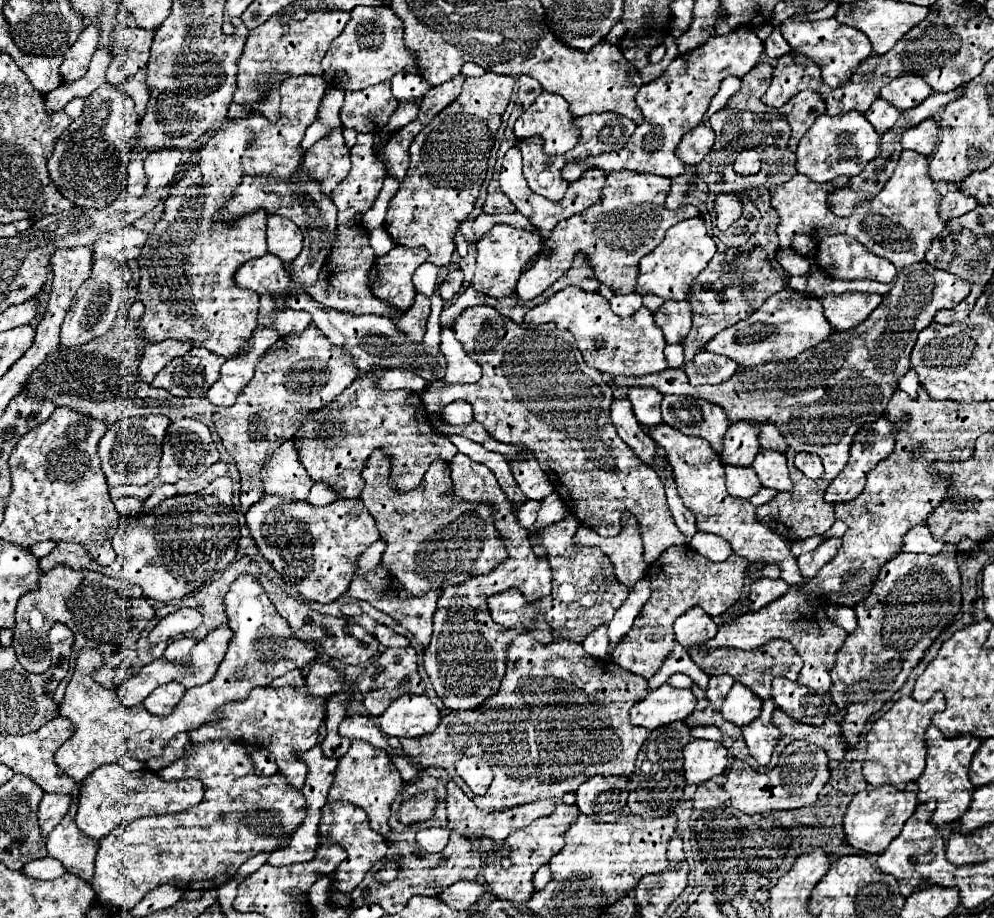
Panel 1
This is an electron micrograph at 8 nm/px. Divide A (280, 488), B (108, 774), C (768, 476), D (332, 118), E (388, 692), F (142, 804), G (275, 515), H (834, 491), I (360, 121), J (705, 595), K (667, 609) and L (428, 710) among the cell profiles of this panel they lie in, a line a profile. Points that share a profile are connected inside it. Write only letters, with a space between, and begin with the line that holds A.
A
B F
C
D
E
G
H
I
J K
L

